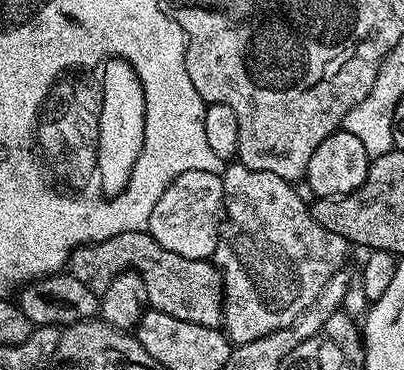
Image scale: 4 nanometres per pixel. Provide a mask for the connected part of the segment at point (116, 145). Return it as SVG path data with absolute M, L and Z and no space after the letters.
M115 58L105 60L102 65L104 77L98 80L102 88L102 118L98 122L98 146L96 147L96 170L98 173L98 184L105 197L117 196L130 182L130 174L134 174L134 162L138 162L138 154L142 154L144 145L144 131L146 130L146 98L142 90L142 82L136 71L124 60Z

